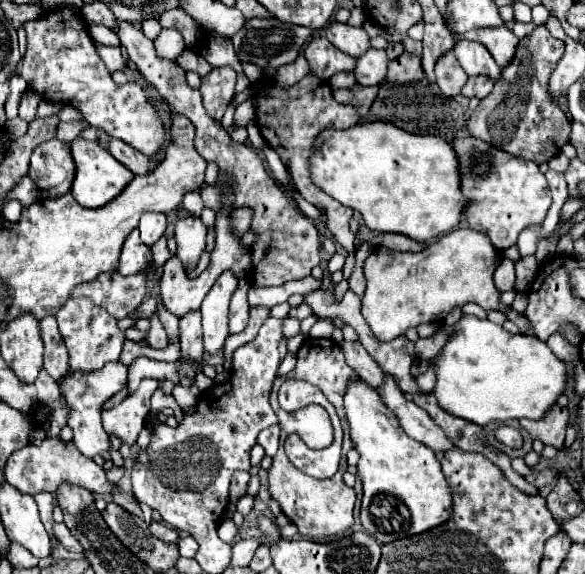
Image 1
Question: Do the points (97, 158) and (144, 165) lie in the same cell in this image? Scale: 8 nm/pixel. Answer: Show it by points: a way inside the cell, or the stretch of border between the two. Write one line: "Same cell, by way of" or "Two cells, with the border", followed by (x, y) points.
Two cells, with the border (106, 148), (116, 161), (130, 169), (135, 176)

